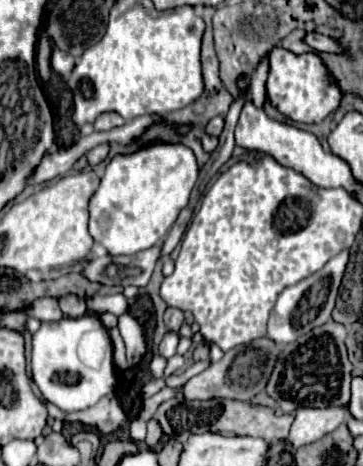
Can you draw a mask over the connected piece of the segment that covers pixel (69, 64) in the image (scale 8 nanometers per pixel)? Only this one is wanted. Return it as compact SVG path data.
M57 48L53 50L53 54L51 54L51 68L55 72L59 72L61 76L67 76L73 70L73 66L75 66L75 58L71 54L65 54L63 50L57 50Z

